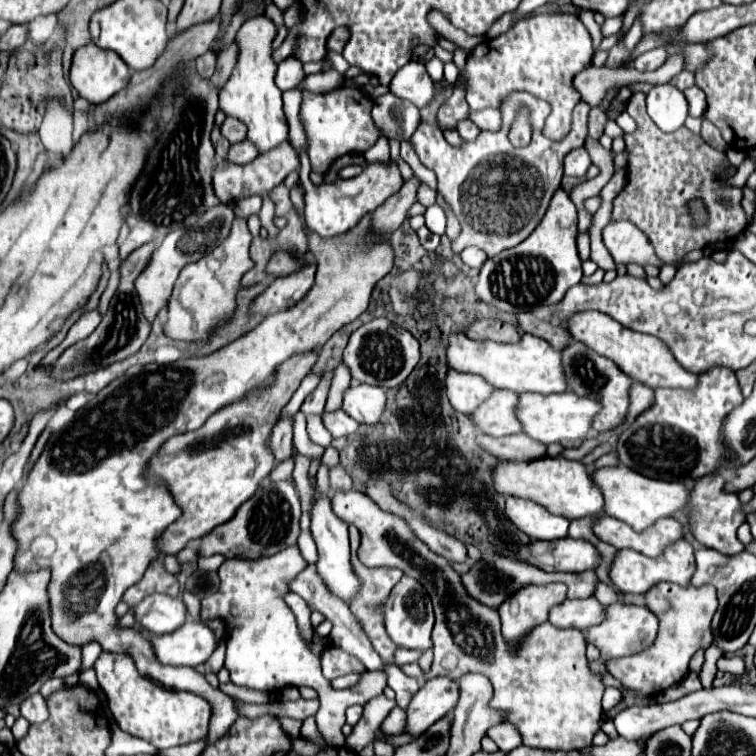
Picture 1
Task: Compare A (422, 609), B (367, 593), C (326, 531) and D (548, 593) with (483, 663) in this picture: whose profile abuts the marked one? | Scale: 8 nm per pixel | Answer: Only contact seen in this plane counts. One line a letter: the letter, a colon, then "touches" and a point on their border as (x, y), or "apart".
A: touches (431, 602)
B: touches (366, 564)
C: touches (335, 514)
D: touches (523, 639)

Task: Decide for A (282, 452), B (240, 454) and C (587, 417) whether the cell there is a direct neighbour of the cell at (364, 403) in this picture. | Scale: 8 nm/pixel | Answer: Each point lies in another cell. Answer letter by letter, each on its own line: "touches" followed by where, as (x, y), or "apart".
A: apart
B: apart
C: apart

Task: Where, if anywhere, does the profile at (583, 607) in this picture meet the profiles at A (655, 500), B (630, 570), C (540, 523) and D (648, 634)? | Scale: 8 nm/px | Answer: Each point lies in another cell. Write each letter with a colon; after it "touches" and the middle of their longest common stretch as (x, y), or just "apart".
A: apart
B: apart
C: apart
D: touches (600, 622)

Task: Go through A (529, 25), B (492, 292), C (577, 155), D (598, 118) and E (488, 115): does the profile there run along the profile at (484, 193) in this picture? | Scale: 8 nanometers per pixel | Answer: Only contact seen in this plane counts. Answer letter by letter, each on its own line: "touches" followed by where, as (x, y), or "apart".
A: touches (547, 115)
B: touches (531, 231)
C: touches (566, 154)
D: touches (586, 121)
E: touches (500, 123)

